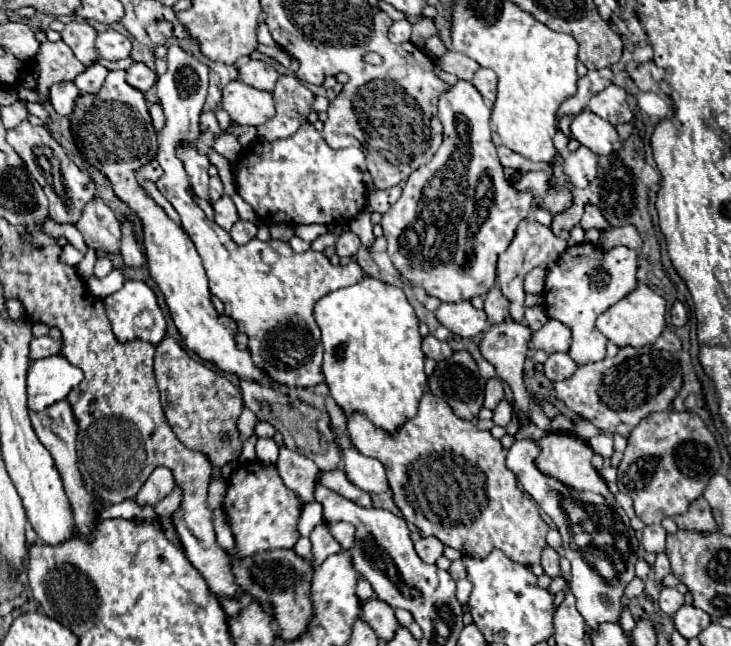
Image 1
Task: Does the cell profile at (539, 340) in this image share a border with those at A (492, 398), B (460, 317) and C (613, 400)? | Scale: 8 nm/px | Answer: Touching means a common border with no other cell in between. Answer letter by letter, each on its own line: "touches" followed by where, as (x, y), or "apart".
A: apart
B: apart
C: apart

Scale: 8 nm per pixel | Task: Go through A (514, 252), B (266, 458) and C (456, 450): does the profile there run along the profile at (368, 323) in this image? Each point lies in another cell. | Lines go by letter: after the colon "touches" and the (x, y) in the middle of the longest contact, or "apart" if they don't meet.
A: apart
B: apart
C: touches (398, 427)

